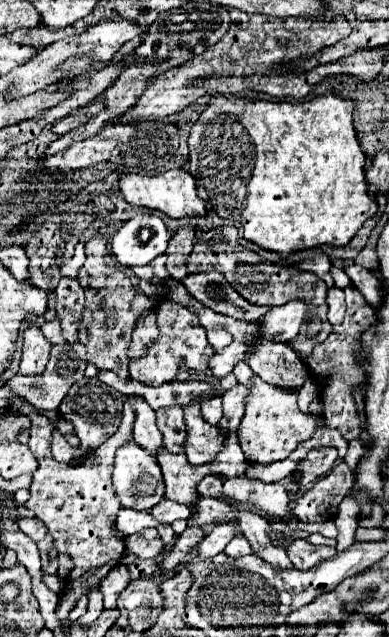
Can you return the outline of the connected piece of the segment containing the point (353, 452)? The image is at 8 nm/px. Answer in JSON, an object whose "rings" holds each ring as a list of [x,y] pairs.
{"rings":[[[352,440],[348,445],[347,455],[344,461],[347,463],[353,474],[357,472],[359,460],[364,456],[365,448],[361,440]]]}

